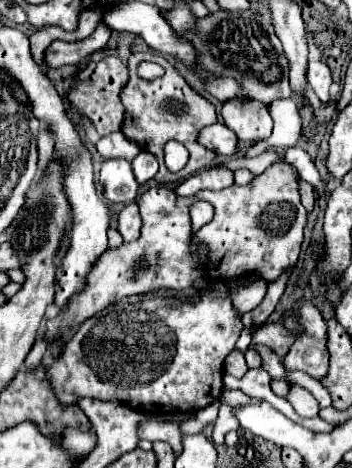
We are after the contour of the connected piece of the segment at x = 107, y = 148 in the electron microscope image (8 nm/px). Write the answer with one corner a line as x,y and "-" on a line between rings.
116,131
116,133
110,133
110,135
102,137
96,143
96,149
98,149
98,153
104,159
126,159
126,161
132,161
140,153
140,147
134,141
126,139
122,131

